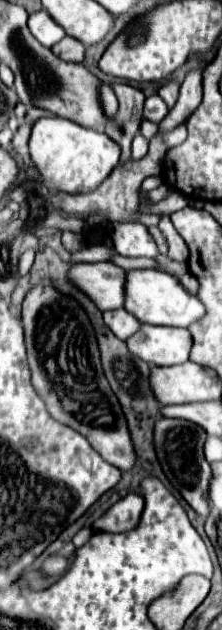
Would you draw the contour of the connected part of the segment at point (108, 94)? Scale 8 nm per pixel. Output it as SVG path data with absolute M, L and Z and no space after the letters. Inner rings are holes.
M101 83L101 105L107 115L115 115L118 110L118 99L113 93L113 89L105 83Z

